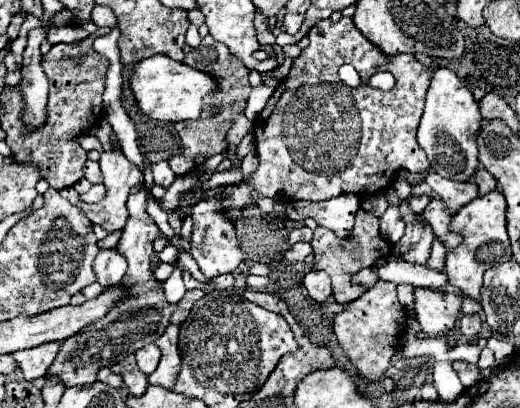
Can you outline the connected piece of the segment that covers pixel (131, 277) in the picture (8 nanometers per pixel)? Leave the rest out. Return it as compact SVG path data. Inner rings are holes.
M144 189L128 197L128 211L130 211L130 219L116 247L118 253L122 253L128 261L128 269L122 281L124 299L118 301L118 305L114 305L106 313L100 325L88 325L62 343L60 353L48 367L46 375L58 375L66 387L94 383L102 367L112 367L124 361L124 357L142 349L144 345L154 343L156 337L160 337L160 333L164 333L164 329L170 325L170 317L176 311L176 303L166 301L162 283L154 277L150 269L150 257L154 253L152 243L156 235L160 233L160 229L146 213L146 191Z

